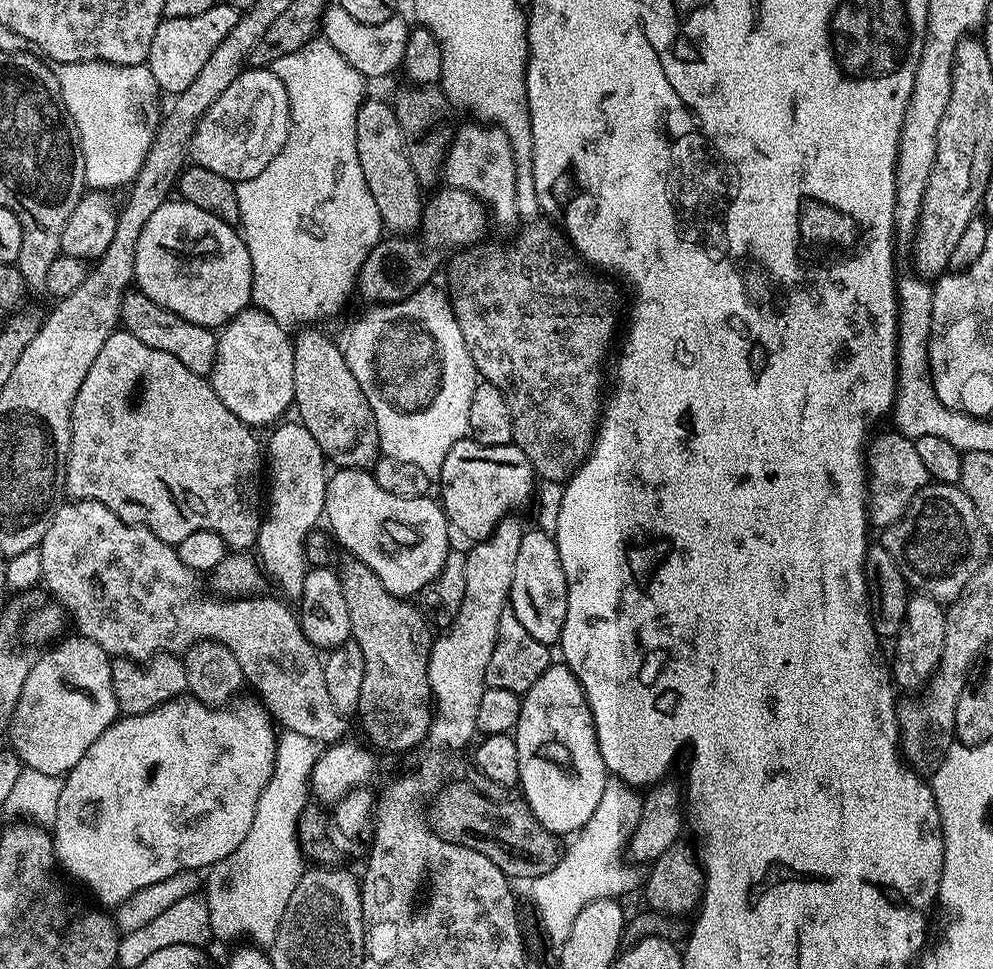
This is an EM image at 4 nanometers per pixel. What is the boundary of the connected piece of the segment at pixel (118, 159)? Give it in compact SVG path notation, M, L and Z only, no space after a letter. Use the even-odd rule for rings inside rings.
M89 62L63 64L56 70L61 103L72 120L83 154L85 185L107 191L131 185L150 156L160 122L152 91L152 75L146 64L116 65ZM134 74L134 90L130 91Z

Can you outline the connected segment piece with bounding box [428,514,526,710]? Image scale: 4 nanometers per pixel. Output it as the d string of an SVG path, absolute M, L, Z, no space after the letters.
M501 515L492 527L492 533L484 540L475 541L472 549L467 549L464 558L464 577L466 578L466 594L462 594L462 606L454 618L454 622L440 637L430 644L428 654L428 686L434 708L475 708L482 702L482 694L486 687L486 666L490 666L490 654L494 654L494 642L498 634L498 618L502 618L502 610L509 607L508 595L514 582L514 558L518 558L518 545L522 542L525 525L520 525L516 516Z

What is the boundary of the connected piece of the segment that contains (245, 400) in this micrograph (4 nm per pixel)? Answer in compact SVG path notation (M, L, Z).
M245 310L223 325L219 333L216 341L216 365L212 367L210 383L218 398L222 398L225 406L244 424L275 425L284 416L283 412L293 407L293 337L284 332L287 332L285 325L266 313Z

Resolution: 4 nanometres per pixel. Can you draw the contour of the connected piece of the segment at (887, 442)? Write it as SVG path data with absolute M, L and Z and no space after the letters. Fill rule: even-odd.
M899 431L884 432L880 437L873 439L870 444L870 457L868 464L870 467L870 520L873 525L877 524L877 529L883 530L890 524L895 524L903 516L908 508L908 503L912 501L920 490L927 487L930 477L922 458L918 458L918 450L915 443L906 436L901 436Z

